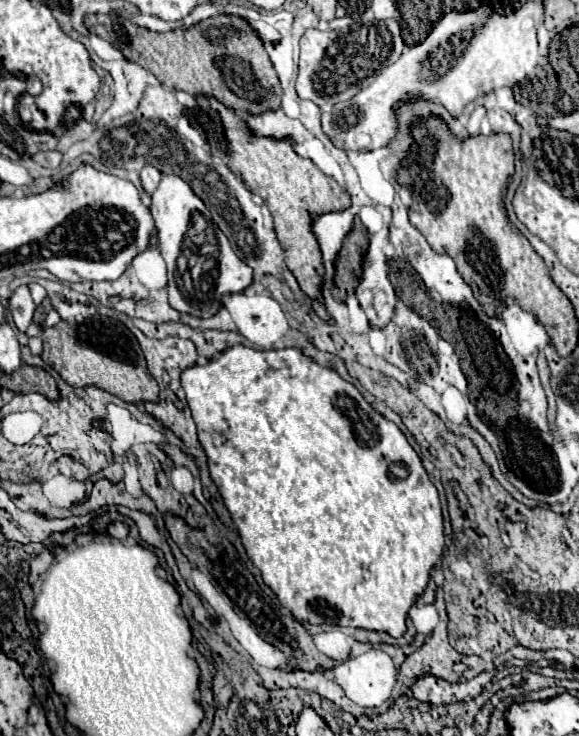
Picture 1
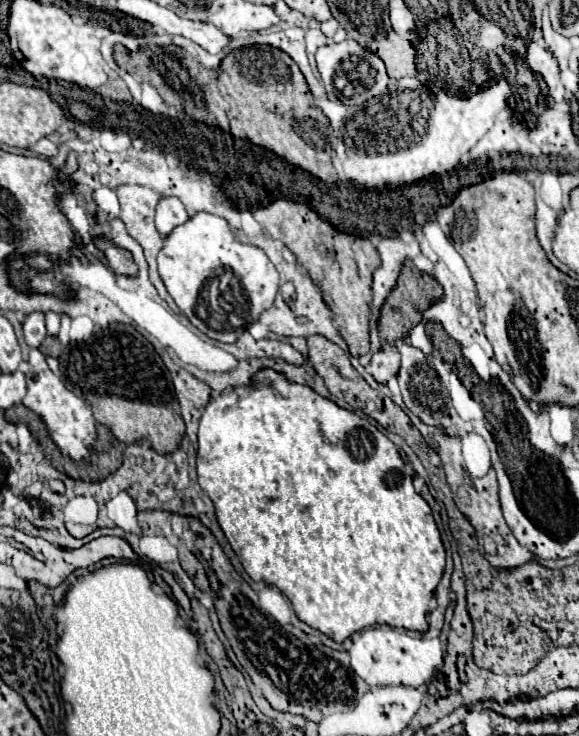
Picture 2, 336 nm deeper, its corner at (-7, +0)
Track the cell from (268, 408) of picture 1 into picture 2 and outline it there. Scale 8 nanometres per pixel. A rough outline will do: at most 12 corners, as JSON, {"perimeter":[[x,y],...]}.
{"perimeter":[[262,368],[198,482],[248,576],[344,642],[424,634],[428,502],[368,418]]}

